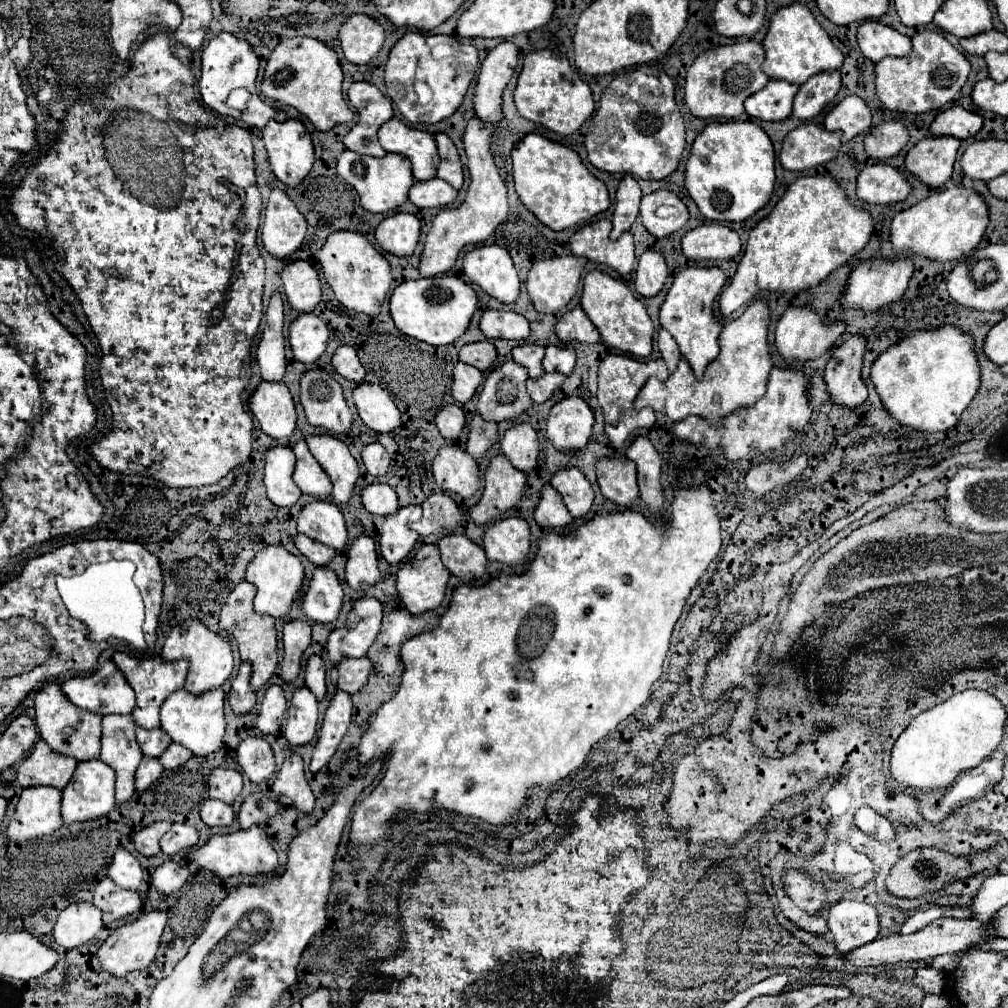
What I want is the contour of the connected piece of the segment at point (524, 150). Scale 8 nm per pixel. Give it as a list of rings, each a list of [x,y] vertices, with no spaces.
[[[528,133],[512,149],[516,193],[524,207],[532,211],[544,225],[554,231],[564,231],[574,225],[588,223],[592,217],[608,209],[608,189],[580,161],[580,155],[546,139],[538,133]]]

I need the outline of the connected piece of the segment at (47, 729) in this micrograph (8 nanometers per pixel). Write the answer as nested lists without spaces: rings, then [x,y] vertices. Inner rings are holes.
[[[46,685],[36,693],[34,699],[34,709],[36,709],[36,727],[40,731],[42,741],[60,755],[66,757],[74,757],[76,761],[90,761],[90,759],[98,759],[100,755],[100,721],[102,717],[98,717],[96,713],[86,713],[82,709],[74,709],[74,705],[70,705],[60,689],[60,685]]]

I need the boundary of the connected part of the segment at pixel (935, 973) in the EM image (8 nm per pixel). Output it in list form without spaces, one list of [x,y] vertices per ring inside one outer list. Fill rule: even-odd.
[[[922,967],[922,969],[916,969],[914,985],[924,989],[926,993],[942,993],[946,985],[946,975],[934,967]]]

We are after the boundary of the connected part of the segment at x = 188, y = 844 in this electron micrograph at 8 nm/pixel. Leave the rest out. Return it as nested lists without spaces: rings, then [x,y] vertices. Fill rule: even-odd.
[[[174,823],[172,829],[160,841],[162,851],[170,857],[178,855],[182,851],[188,851],[196,845],[198,845],[198,831],[190,825],[182,825],[182,823]]]

